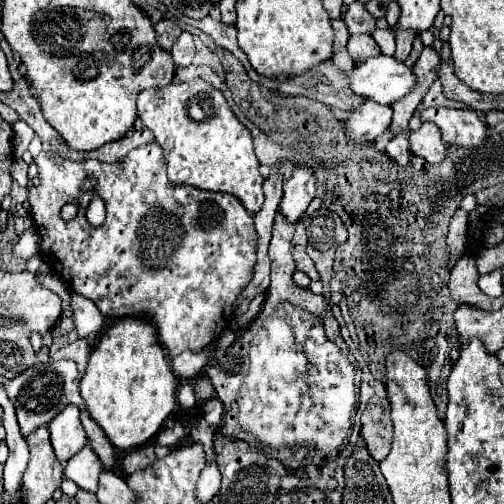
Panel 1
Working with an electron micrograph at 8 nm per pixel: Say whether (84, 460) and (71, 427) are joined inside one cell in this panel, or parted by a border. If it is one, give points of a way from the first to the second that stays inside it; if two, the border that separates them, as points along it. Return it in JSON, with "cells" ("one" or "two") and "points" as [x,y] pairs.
{"cells":"two","points":[[64,466],[72,459],[72,456],[74,456],[74,454],[77,454],[80,450],[82,450],[82,448],[84,448],[84,446],[89,445]]}

